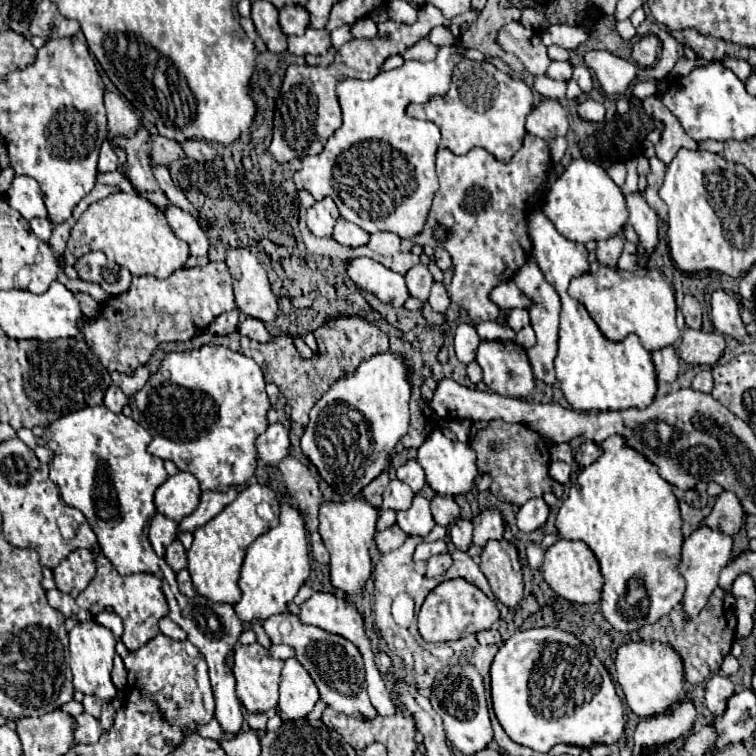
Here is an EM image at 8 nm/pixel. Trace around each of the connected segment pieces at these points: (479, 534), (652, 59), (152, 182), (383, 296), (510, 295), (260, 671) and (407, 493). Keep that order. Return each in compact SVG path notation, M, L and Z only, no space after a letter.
M498 507L484 509L478 517L474 517L472 523L474 523L474 537L472 537L474 545L484 547L488 541L492 541L492 539L500 541L504 537L506 521Z
M646 35L639 41L650 41L650 45L634 45L632 57L640 67L652 67L652 63L656 63L656 57L658 57L660 41L656 35Z
M142 127L132 137L116 135L116 137L112 137L112 141L128 157L126 177L130 179L130 183L134 185L138 195L142 195L144 199L148 199L150 203L154 203L160 209L172 207L168 197L160 191L160 187L158 187L158 183L156 183L156 179L152 175L152 169L150 169L150 155L148 155L150 133Z
M368 257L350 261L348 275L360 289L374 293L380 301L390 303L394 307L402 307L410 297L402 275L392 273L390 269L382 267L380 263L372 261Z
M500 283L498 287L494 287L490 291L490 299L500 309L504 309L504 307L514 309L514 307L528 307L530 305L530 301L520 293L520 289L514 283Z
M236 645L234 647L234 667L232 673L236 677L236 695L240 703L250 713L266 713L276 707L278 703L278 685L280 685L280 671L284 667L282 659L274 659L262 645Z
M394 479L394 481L390 481L390 485L388 485L386 491L384 491L384 503L382 503L382 509L406 511L406 509L410 509L412 499L414 499L412 489L410 489L406 483Z

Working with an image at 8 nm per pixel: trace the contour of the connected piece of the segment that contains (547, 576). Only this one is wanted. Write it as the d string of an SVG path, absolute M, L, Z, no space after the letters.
M558 539L552 547L548 547L542 563L542 577L560 597L568 599L570 603L596 603L602 593L602 573L596 565L594 553L588 549L588 545L584 545L584 541Z

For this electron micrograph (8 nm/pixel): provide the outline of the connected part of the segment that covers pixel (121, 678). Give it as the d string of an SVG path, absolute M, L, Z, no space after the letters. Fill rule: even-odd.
M116 657L114 659L114 671L112 671L112 683L116 685L116 689L122 691L126 687L126 675L128 675L128 671L124 667L122 657Z

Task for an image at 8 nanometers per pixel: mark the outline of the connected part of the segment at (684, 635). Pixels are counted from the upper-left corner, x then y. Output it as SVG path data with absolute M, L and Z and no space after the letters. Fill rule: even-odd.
M716 589L708 601L708 605L702 609L702 613L696 619L688 619L684 613L684 605L676 605L672 611L672 617L656 621L654 625L644 625L640 629L640 637L644 641L662 641L666 645L672 645L684 661L686 667L686 681L688 683L702 683L712 673L716 673L724 661L724 657L730 653L736 633L736 615L734 615L736 597L724 589Z

